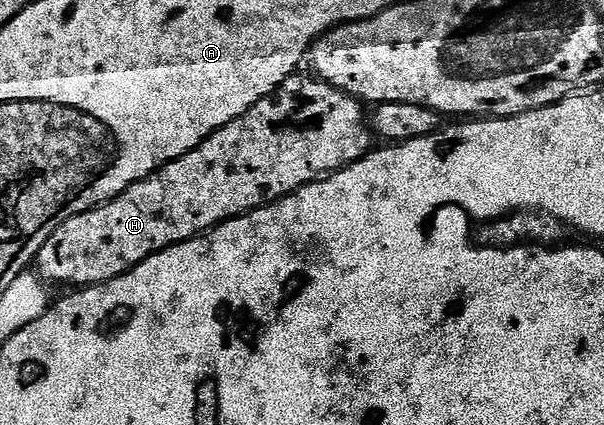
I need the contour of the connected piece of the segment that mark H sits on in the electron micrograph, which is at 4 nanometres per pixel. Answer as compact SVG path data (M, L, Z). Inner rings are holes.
M303 74L291 75L289 79L282 81L282 85L278 85L278 89L274 89L274 93L262 97L262 101L258 101L253 107L246 109L246 113L242 113L242 117L230 121L225 127L203 139L190 153L164 164L150 177L132 183L123 193L118 197L114 197L110 202L102 203L99 207L91 207L88 211L83 211L66 221L62 221L62 225L58 225L58 229L54 229L54 233L44 242L42 249L36 254L34 260L35 274L39 275L45 284L69 283L69 288L72 289L83 289L98 283L105 283L122 273L126 273L130 268L137 267L139 263L146 261L146 257L150 257L162 249L178 245L182 241L192 239L195 235L205 234L219 223L225 223L227 219L236 219L240 215L245 215L248 211L256 211L259 207L269 207L270 204L277 203L279 199L285 199L287 195L292 194L299 187L304 187L307 183L314 183L317 179L327 177L334 171L342 171L352 163L357 163L358 160L363 159L369 151L373 150L374 136L366 122L366 111L363 111L365 108L362 106L361 100L355 99L354 96L348 95L344 91L339 91L336 87L331 87L329 83L322 83L315 77L309 77L307 74L304 74L304 76Z

